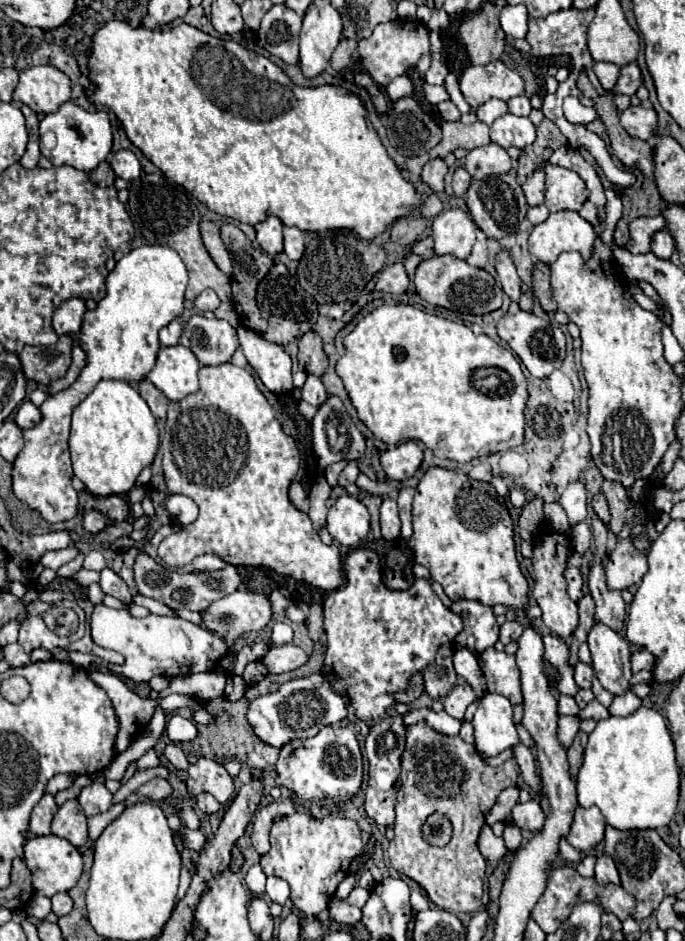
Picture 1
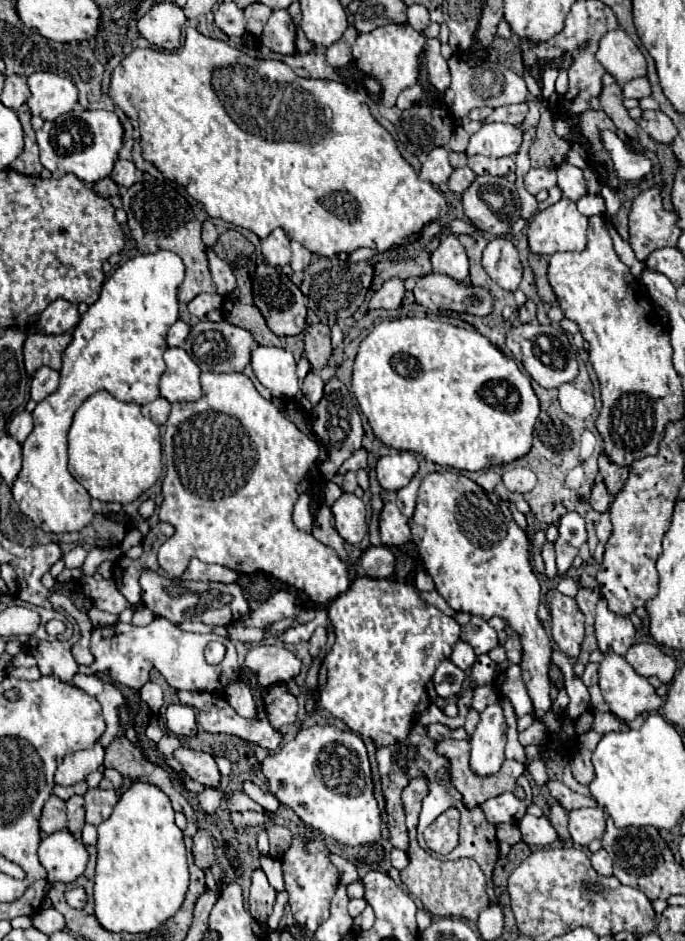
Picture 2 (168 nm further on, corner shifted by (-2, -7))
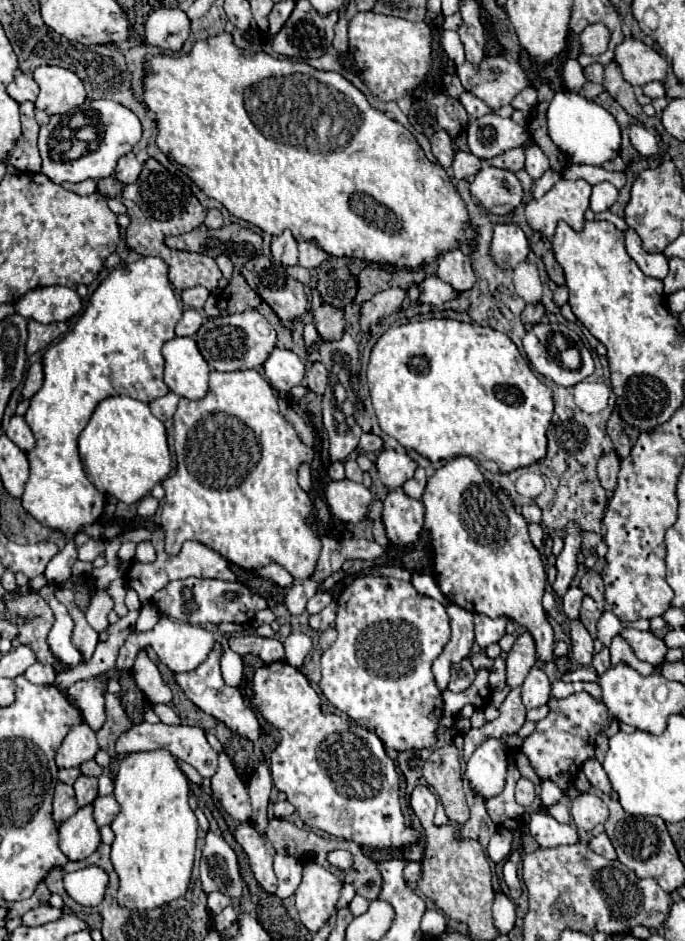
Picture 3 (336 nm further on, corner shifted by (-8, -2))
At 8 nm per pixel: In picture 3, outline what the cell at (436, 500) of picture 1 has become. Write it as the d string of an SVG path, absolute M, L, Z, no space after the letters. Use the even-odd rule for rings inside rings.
M453 458L441 466L427 482L425 494L421 498L425 504L425 528L431 532L431 546L435 552L435 580L441 586L441 592L457 606L469 612L481 612L489 618L507 616L529 630L537 646L537 662L545 664L555 658L553 648L553 628L547 620L547 614L541 606L547 574L539 550L533 546L527 520L513 508L511 502L499 500L491 490L487 478L481 474L477 464L467 458Z

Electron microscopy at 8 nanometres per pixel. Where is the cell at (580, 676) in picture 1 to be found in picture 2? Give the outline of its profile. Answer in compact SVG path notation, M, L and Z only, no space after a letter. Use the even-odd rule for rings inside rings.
M587 663L585 667L585 673L583 673L583 683L589 687L589 685L595 685L599 681L599 663Z

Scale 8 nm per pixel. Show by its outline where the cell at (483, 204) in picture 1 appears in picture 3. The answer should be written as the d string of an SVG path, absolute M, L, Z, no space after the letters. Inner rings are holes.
M483 166L471 182L473 198L495 216L513 212L523 200L523 188L517 176L509 170Z

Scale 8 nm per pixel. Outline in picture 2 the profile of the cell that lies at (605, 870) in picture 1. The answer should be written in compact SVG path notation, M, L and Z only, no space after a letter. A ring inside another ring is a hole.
M599 849L597 853L591 853L591 865L595 867L595 871L597 871L599 875L613 875L611 857L607 855L605 849Z

